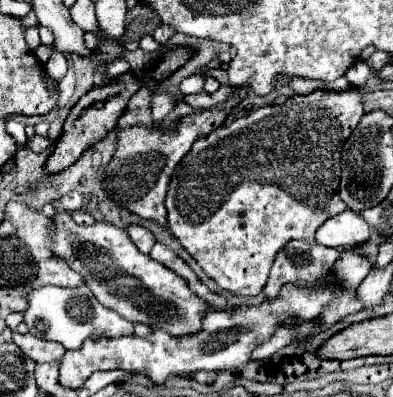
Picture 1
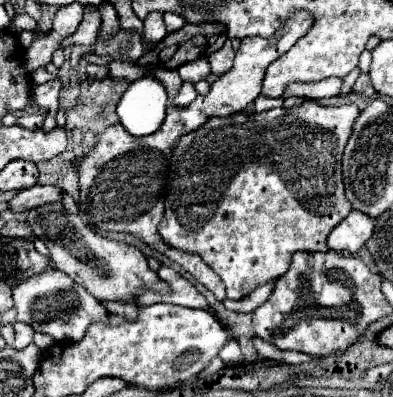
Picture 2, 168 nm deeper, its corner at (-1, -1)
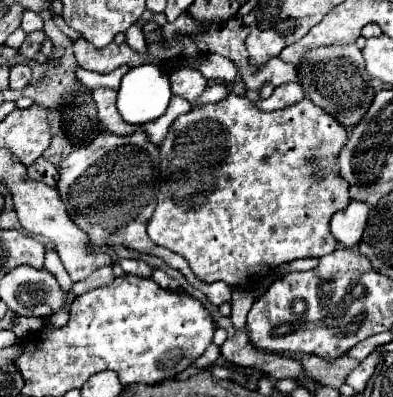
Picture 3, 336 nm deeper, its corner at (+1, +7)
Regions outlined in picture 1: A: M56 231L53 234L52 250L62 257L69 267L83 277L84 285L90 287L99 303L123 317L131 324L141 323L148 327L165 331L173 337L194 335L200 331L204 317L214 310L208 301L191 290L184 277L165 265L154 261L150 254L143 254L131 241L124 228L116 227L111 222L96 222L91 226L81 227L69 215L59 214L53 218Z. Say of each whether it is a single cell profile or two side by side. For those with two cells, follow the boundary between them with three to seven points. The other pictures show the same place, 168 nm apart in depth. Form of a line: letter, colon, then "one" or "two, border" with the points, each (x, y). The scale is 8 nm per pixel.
A: one

